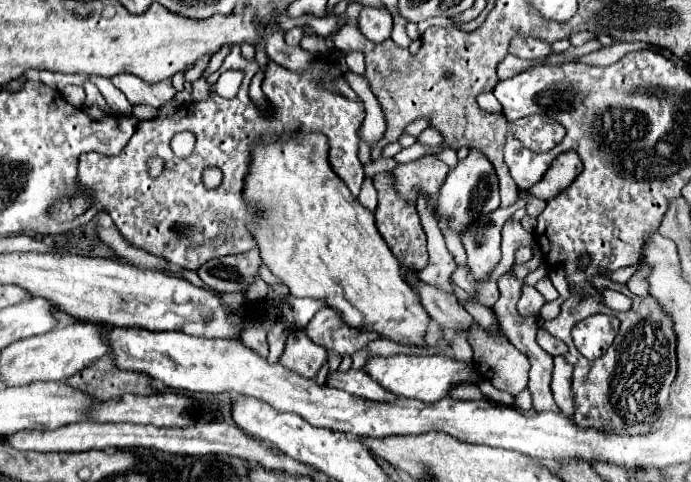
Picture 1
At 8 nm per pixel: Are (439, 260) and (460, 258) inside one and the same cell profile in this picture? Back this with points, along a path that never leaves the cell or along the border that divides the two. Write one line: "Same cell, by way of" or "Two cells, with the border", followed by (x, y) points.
Two cells, with the border (438, 221), (438, 226), (441, 232), (444, 234), (446, 247), (448, 248), (448, 251), (454, 256), (457, 265)

